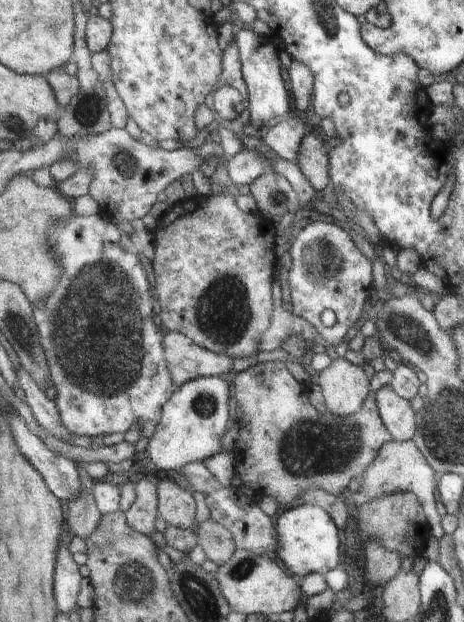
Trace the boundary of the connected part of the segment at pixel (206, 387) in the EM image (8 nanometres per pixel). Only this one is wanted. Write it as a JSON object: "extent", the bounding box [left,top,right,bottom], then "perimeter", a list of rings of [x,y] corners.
{"extent":[143,376,228,472],"perimeter":[[[202,376],[180,386],[163,407],[163,417],[155,427],[145,450],[143,463],[152,472],[180,472],[192,462],[202,462],[222,452],[222,435],[226,433],[228,421],[228,385],[218,376]]]}

